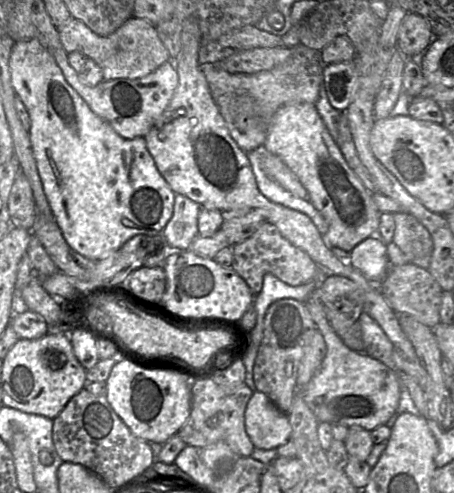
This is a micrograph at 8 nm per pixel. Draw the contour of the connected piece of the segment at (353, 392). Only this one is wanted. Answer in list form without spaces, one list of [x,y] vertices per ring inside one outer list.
[[[309,297],[304,306],[326,344],[326,355],[321,366],[303,391],[303,399],[318,422],[348,428],[359,426],[368,431],[385,425],[399,404],[402,387],[400,374],[365,352],[349,349],[332,329],[321,306],[312,298]]]

